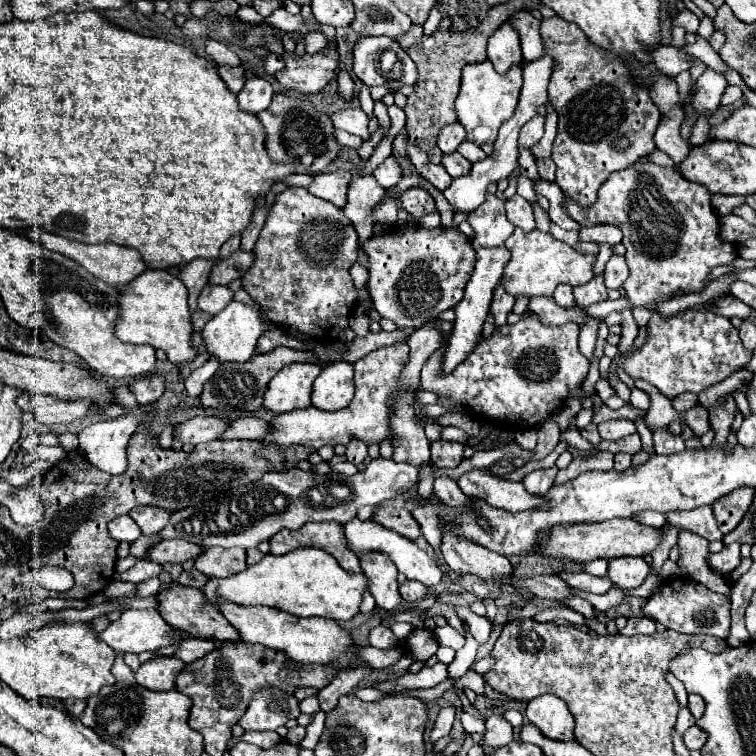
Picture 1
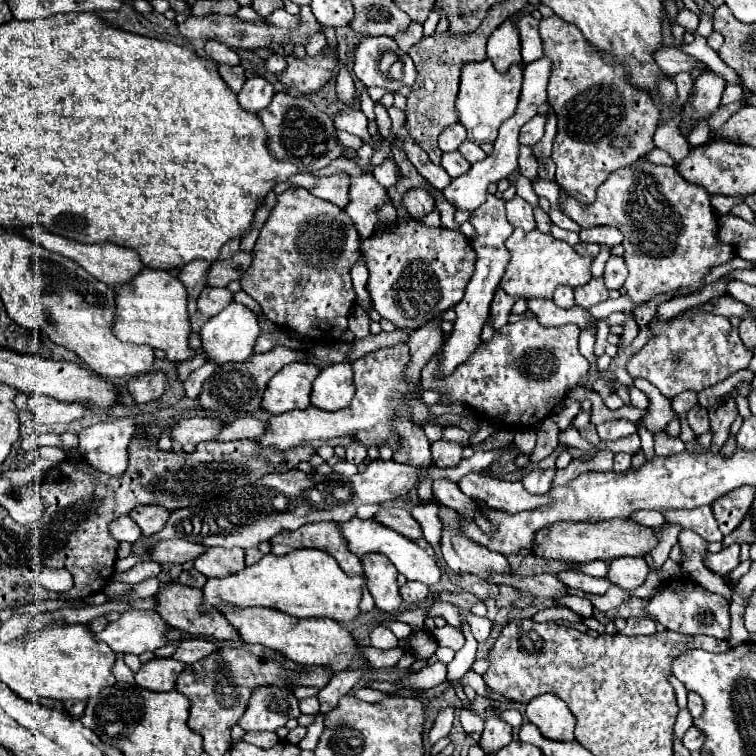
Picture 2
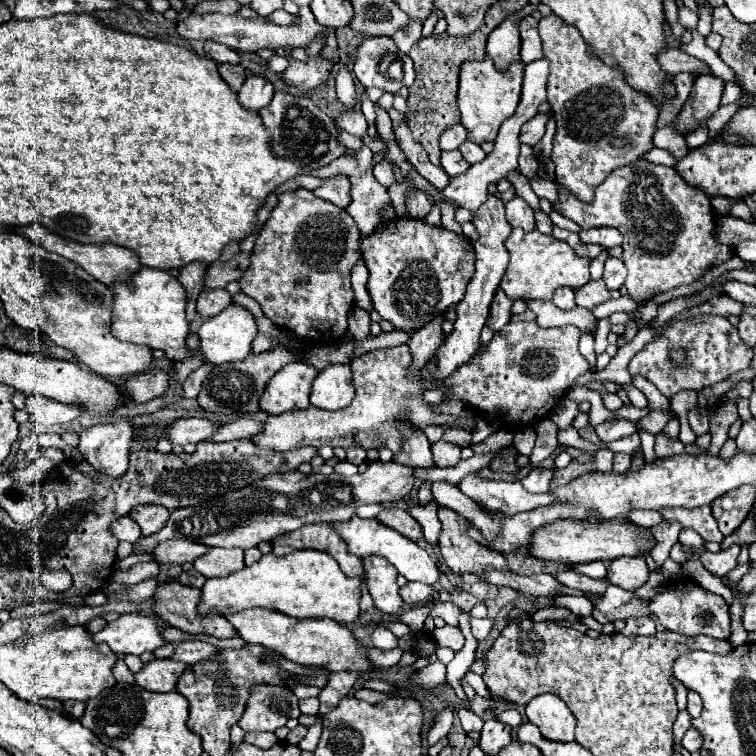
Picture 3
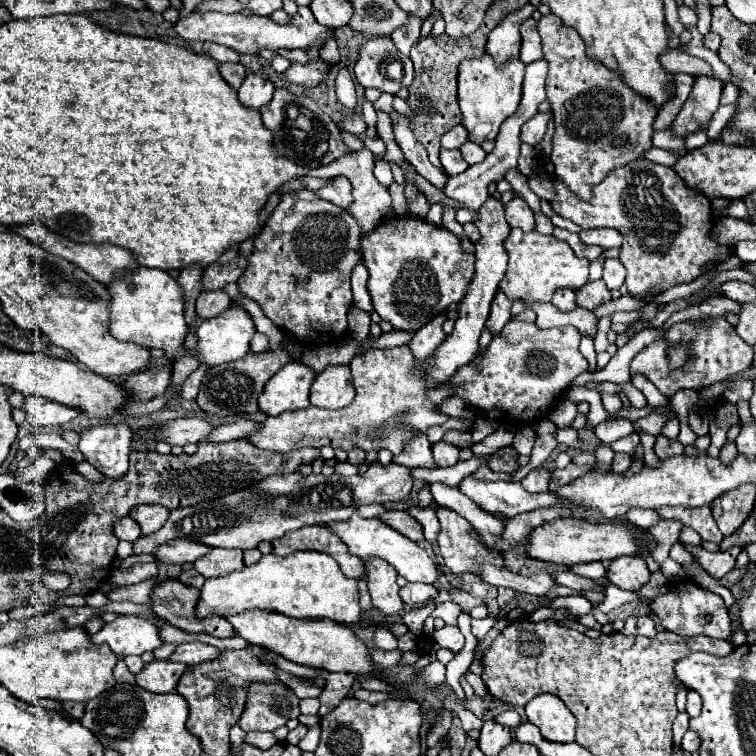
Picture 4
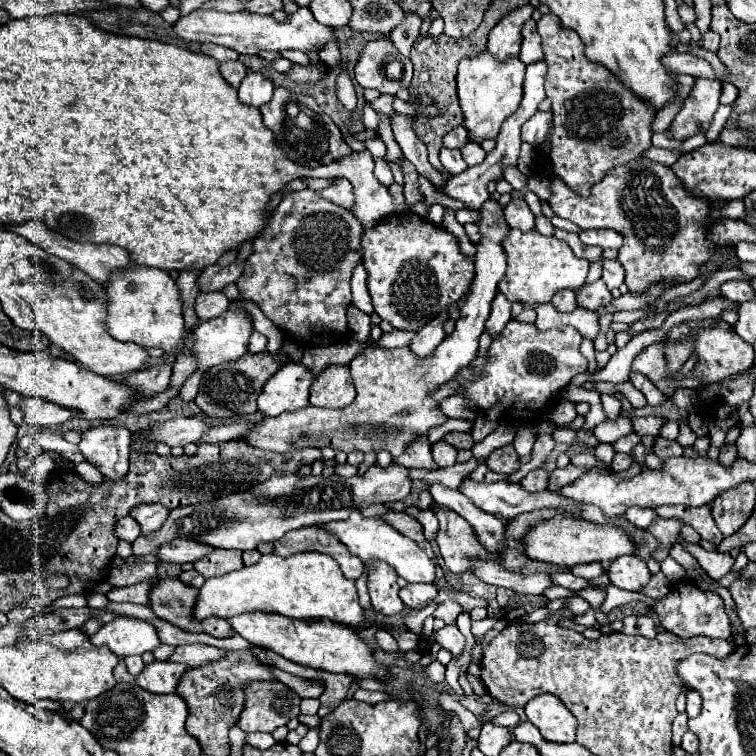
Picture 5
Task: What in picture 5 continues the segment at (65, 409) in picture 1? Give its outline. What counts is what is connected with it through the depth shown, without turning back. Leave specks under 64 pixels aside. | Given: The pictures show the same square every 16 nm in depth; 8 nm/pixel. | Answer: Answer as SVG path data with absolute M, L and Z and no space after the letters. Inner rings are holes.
M22 398L20 410L24 414L24 424L28 424L32 428L36 428L36 426L46 428L46 426L62 424L76 416L74 412L68 412L66 408L48 404L46 400L38 400L38 398Z

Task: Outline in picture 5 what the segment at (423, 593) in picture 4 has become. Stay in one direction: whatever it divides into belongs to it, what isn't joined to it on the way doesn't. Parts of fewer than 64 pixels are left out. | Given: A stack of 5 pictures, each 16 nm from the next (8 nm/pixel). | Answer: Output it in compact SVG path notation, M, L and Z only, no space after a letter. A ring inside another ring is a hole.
M408 584L400 590L400 598L408 608L424 608L430 604L438 594L438 588L434 584Z

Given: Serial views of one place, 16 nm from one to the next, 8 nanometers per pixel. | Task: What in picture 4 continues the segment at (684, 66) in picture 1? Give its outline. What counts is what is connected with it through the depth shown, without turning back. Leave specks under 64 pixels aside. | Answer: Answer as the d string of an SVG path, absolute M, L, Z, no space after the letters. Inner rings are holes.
M670 50L670 52L660 56L660 62L672 74L684 72L684 74L690 74L694 78L698 78L698 76L714 76L714 72L712 72L708 62L704 62L704 60L696 58L696 56L690 56L686 52Z

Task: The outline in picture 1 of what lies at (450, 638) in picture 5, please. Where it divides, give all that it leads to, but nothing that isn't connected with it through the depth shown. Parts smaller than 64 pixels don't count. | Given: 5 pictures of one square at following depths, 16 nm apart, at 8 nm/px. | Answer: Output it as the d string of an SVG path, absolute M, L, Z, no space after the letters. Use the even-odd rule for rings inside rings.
M452 626L434 628L434 636L436 636L440 646L451 647L455 651L460 650L464 646L464 636L458 630L454 630Z

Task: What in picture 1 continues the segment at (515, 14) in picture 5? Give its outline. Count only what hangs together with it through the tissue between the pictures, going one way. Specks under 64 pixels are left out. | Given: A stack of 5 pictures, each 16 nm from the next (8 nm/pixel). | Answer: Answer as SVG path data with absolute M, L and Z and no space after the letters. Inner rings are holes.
M506 20L488 40L488 60L494 64L494 68L504 74L510 66L522 62L520 52L520 38L516 28Z

